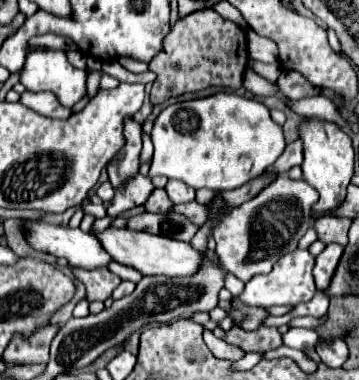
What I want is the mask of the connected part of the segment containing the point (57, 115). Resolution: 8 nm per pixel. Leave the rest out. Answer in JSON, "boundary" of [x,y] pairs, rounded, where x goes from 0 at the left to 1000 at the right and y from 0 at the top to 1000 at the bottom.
{"boundary":[[[67,239],[56,250],[56,271],[123,308],[139,308],[139,313],[184,313],[201,303],[195,287],[173,282],[162,271],[162,261],[150,255],[150,245],[134,245],[134,239],[117,239],[117,245],[89,245],[89,239]]]}

